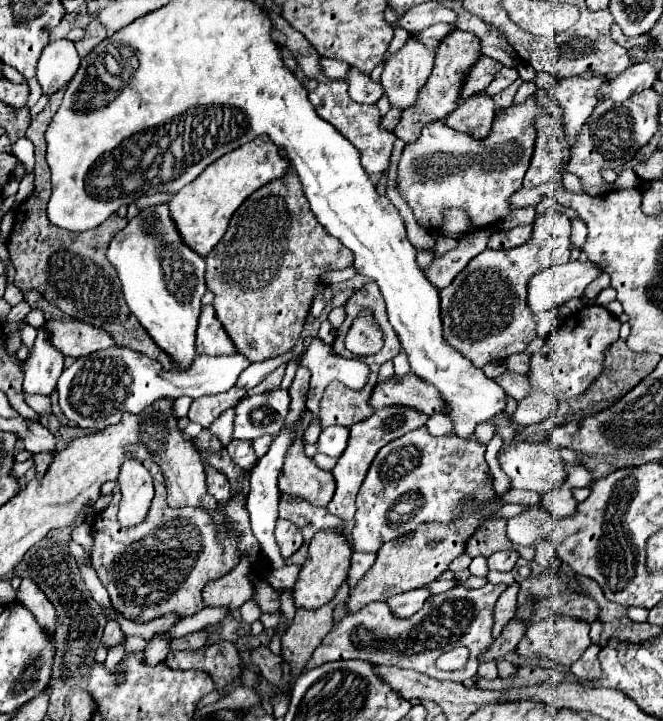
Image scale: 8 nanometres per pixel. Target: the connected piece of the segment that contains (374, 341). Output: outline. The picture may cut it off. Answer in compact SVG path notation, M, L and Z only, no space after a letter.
M371 312L359 314L359 318L353 322L353 326L347 332L345 346L349 352L357 356L369 356L381 350L383 346L383 334L379 326L373 322Z

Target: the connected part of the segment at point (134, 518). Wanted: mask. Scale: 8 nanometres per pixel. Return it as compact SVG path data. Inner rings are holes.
M127 460L121 466L119 474L119 488L121 488L121 504L119 504L119 524L123 528L131 528L141 524L151 508L151 500L155 496L153 478L147 468L137 460Z

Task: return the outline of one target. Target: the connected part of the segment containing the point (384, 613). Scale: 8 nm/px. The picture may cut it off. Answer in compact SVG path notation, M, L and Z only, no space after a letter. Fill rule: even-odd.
M463 584L453 586L451 590L429 596L427 604L413 614L411 618L399 620L395 618L387 604L383 602L371 602L359 612L345 614L343 620L339 620L331 632L323 638L319 648L311 654L311 660L305 670L311 670L319 664L331 662L331 660L371 660L375 664L383 666L397 666L397 668L411 668L421 674L427 674L437 680L453 680L453 682L465 682L467 678L473 678L477 674L479 656L493 644L491 636L491 624L493 624L493 606L501 592L505 590L505 584L485 584L483 588L467 588ZM455 646L469 648L469 662L463 670L457 672L441 672L435 668L435 658L447 650L453 650Z

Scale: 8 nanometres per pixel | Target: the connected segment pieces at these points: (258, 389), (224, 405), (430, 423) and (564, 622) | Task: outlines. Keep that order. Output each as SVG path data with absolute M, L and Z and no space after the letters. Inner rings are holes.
M279 366L275 372L271 372L261 384L257 384L255 388L247 390L247 396L253 396L253 394L263 394L263 392L271 392L275 388L279 388L281 384L281 378L283 378L283 372L285 372L285 366Z
M233 386L231 390L227 390L223 394L195 398L193 404L191 404L191 408L189 408L189 420L201 424L203 428L209 428L209 424L215 418L219 418L221 412L225 412L231 406L235 406L243 396L245 396L245 390Z
M435 412L427 420L427 430L437 436L437 434L449 434L453 430L453 426L451 426L451 420L447 416L441 416L439 412Z
M555 616L539 624L531 624L517 646L519 654L539 654L543 660L553 660L569 668L591 644L589 624L573 616Z

